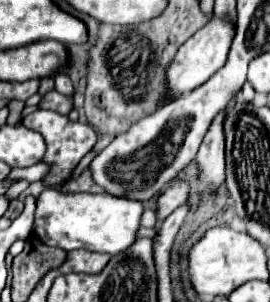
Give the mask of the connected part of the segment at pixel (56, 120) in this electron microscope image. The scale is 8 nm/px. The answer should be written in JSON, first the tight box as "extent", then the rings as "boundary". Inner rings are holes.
{"extent":[24,110,96,186],"boundary":[[[36,110],[32,114],[28,114],[24,118],[24,126],[30,130],[38,130],[44,140],[46,140],[46,156],[44,162],[52,164],[50,174],[46,176],[46,182],[50,186],[58,184],[60,180],[68,180],[72,170],[76,168],[76,164],[92,150],[92,146],[96,144],[96,132],[94,128],[90,128],[90,124],[80,124],[80,122],[70,122],[68,116],[62,116],[58,112],[52,110]]]}

